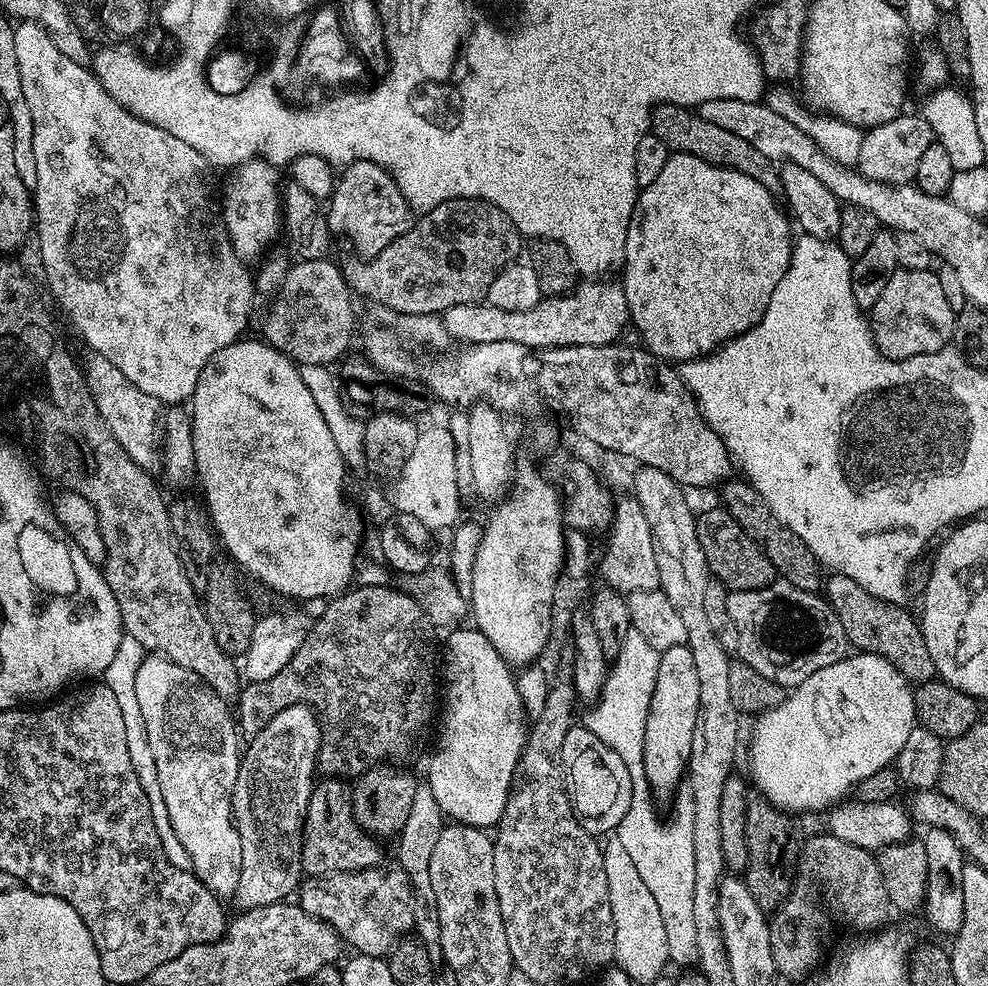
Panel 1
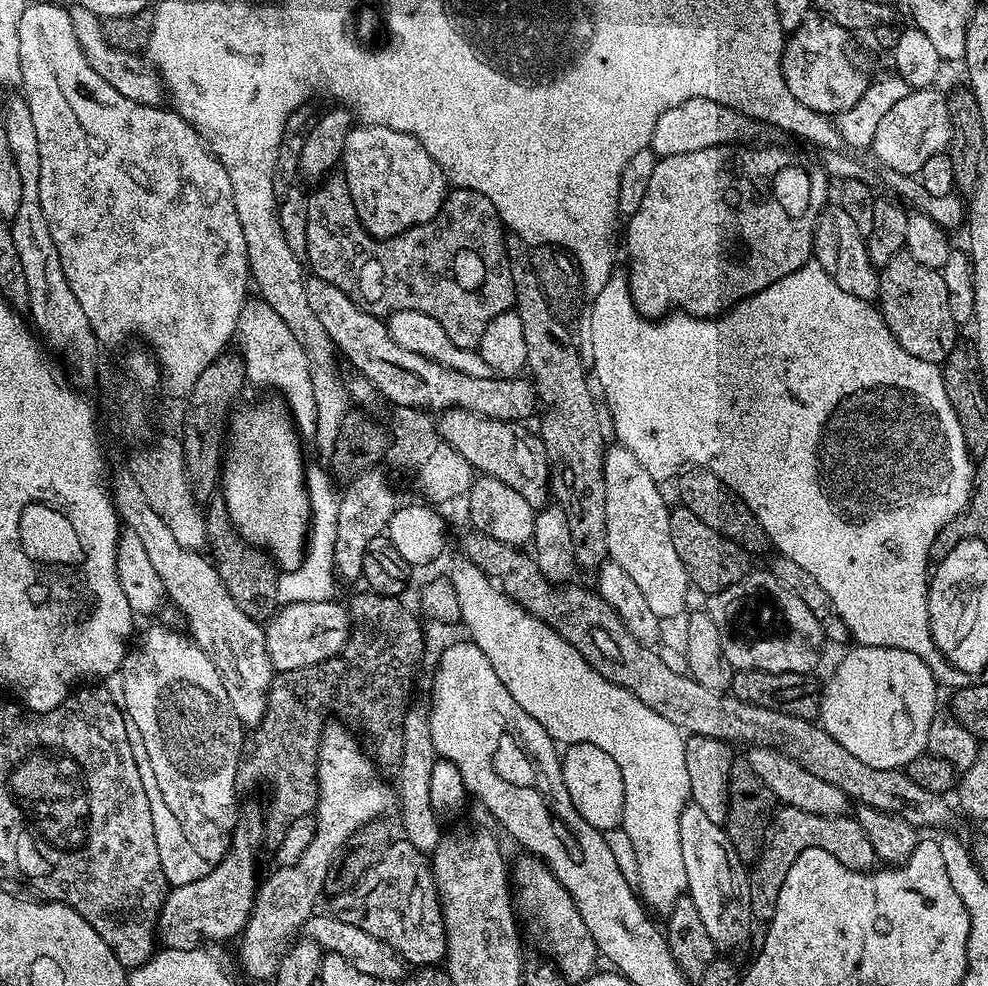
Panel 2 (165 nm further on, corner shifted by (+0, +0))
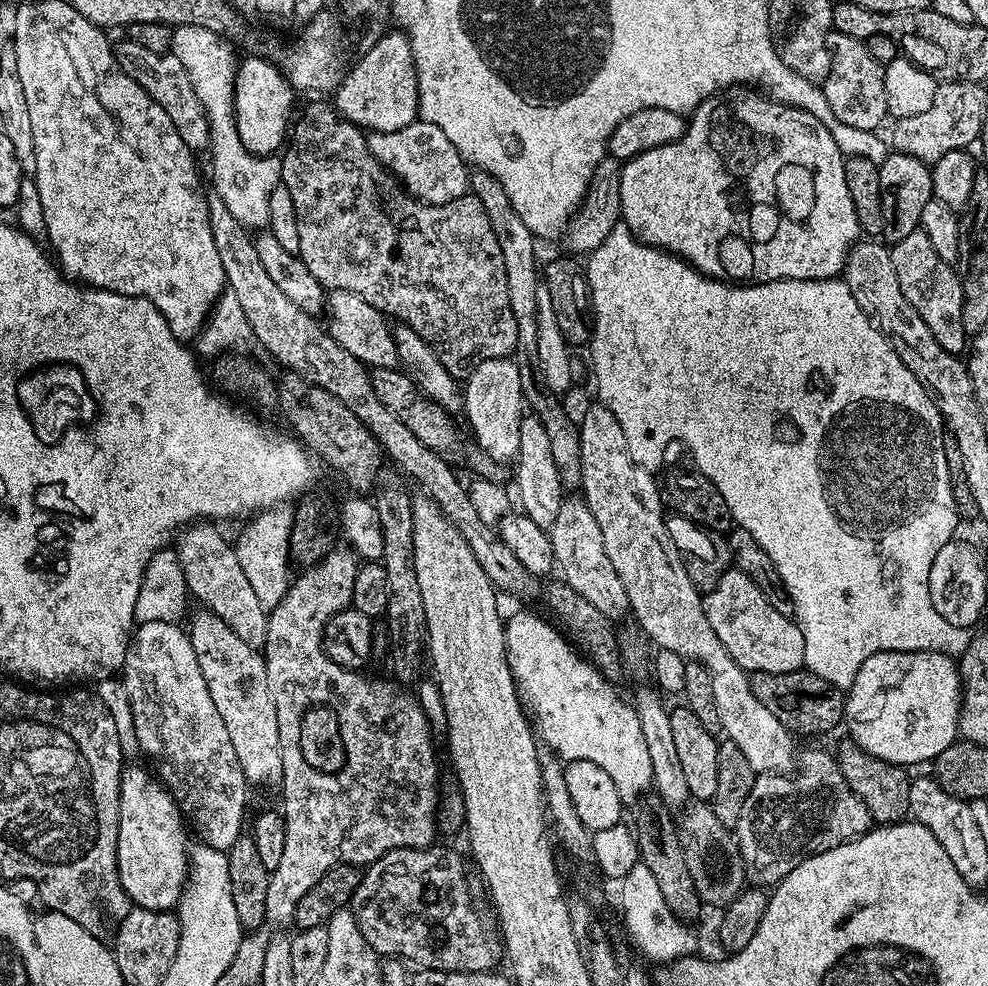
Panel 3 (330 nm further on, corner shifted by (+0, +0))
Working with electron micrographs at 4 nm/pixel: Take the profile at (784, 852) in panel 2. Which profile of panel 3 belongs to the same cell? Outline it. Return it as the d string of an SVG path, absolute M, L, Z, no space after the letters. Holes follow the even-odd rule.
M808 748L799 753L798 763L791 774L757 775L750 794L746 794L746 802L742 802L742 814L734 825L734 835L742 854L747 883L752 886L775 886L806 857L856 840L873 824L870 810L866 810L866 802L862 802L862 798L850 790L846 778L842 778L835 755L820 748Z

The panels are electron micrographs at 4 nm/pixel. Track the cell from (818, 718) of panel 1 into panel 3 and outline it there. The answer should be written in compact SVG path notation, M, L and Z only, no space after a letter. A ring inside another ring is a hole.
M879 652L858 670L844 698L847 735L868 754L891 764L932 762L958 739L958 664L942 652Z

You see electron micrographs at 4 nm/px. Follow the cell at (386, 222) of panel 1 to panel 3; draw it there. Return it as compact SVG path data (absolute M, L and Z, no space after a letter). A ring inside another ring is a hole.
M417 118L402 130L368 132L370 154L378 158L383 168L388 169L400 181L409 197L422 204L445 204L465 195L470 188L470 168L454 150L454 142L430 122Z

